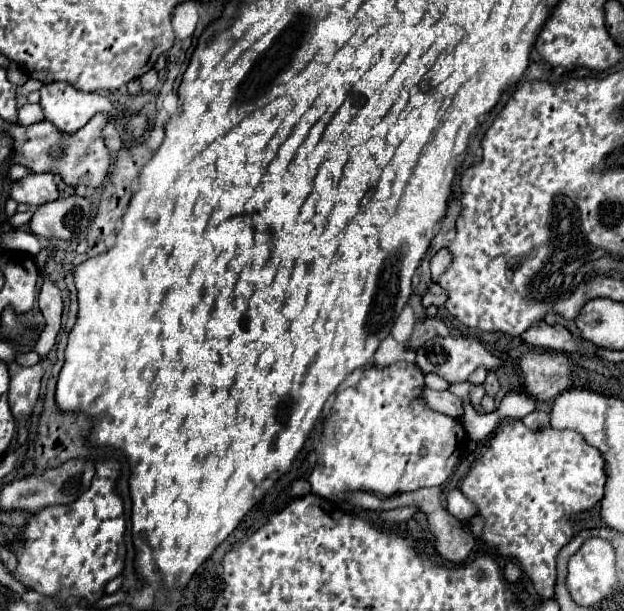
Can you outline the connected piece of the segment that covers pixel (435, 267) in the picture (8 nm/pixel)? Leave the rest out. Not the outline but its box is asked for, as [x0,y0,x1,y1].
[430,249,450,283]

